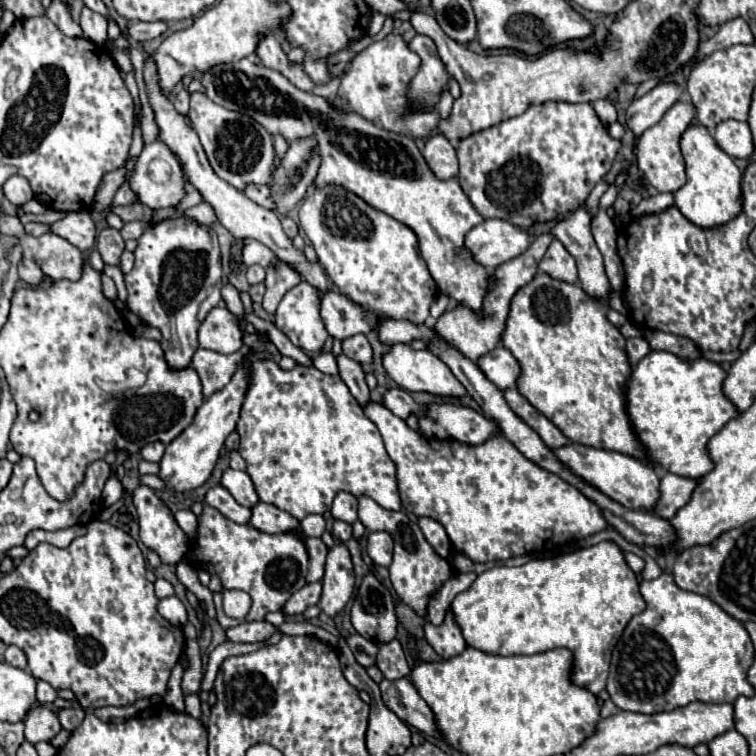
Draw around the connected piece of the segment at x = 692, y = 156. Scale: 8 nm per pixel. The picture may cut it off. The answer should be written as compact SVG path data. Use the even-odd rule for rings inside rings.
M689 124L679 138L681 154L685 158L687 182L675 192L675 206L681 214L701 228L725 224L741 212L741 170L733 158L727 156L713 140L709 130L701 124Z

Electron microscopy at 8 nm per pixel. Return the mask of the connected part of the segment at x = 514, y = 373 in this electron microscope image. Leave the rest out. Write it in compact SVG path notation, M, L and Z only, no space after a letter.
M497 344L489 354L481 356L477 360L481 372L499 388L515 388L517 386L517 376L519 376L519 364L513 358L513 354L503 348L503 344Z

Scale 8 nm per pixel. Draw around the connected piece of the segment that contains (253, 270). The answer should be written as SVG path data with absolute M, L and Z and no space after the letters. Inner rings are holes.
M249 266L247 268L247 282L249 284L259 284L265 280L265 268L263 266Z

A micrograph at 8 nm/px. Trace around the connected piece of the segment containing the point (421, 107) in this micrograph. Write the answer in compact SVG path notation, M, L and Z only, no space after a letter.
M417 34L407 44L421 58L417 74L407 86L407 108L411 112L429 112L439 106L441 92L449 90L451 74L437 54L437 46L431 38Z

